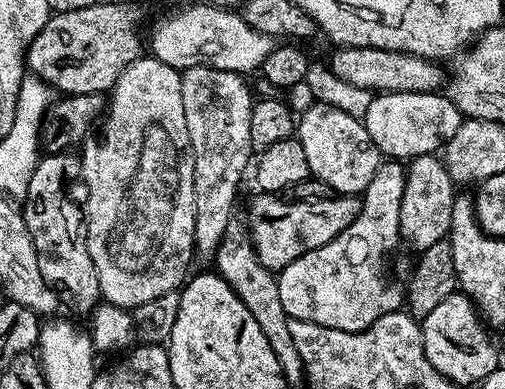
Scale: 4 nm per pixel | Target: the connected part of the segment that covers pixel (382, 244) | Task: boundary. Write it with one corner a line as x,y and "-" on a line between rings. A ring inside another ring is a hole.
400,160
381,161
378,172
374,172
374,180
365,188
360,211
350,228
346,228
330,244
322,244
322,248
314,248
314,252
306,252
298,256
289,266
279,271
276,283
278,296
282,296
282,308
289,318
304,320
310,324
322,324
322,328
338,328
342,332
358,332
370,328
374,320
386,316
390,312
401,309
406,302
406,290
396,283
392,275
392,257
396,249
402,246
400,237
400,209
402,208
402,192
406,188
406,166

